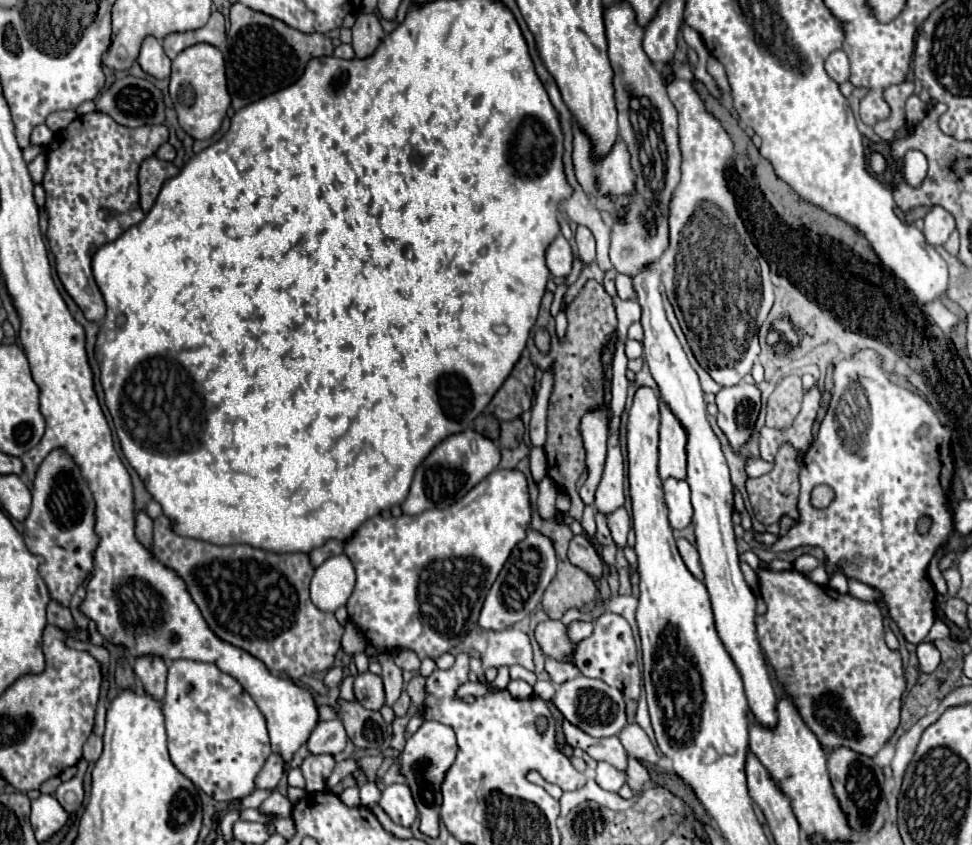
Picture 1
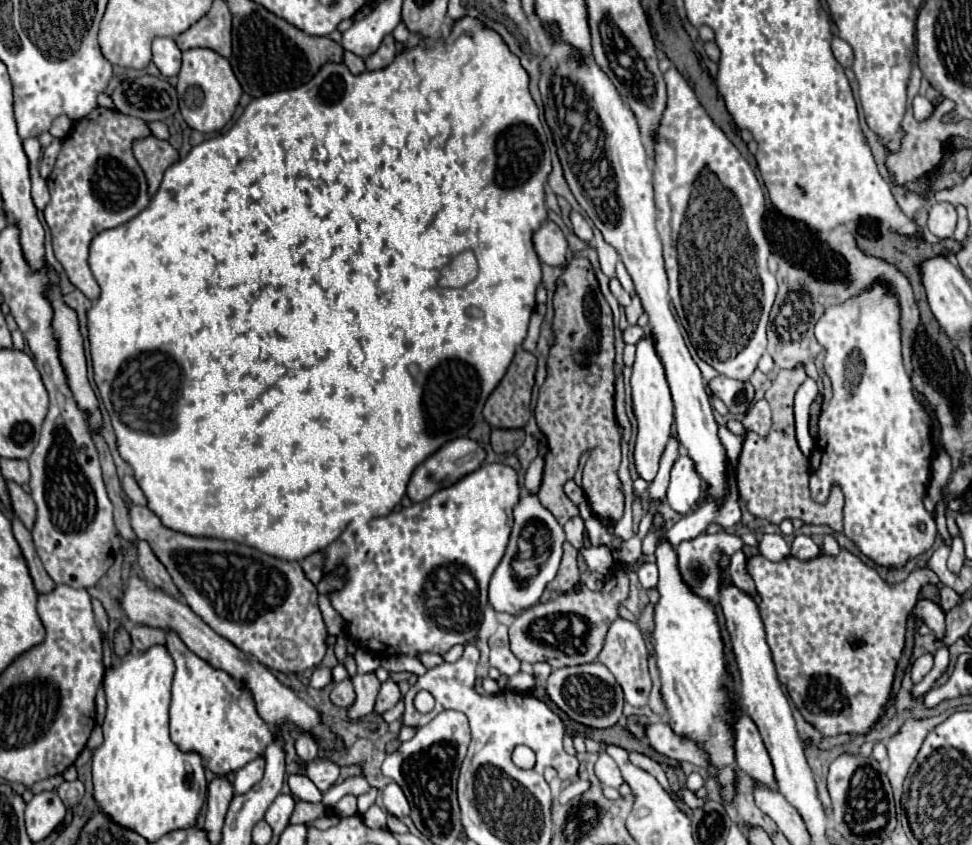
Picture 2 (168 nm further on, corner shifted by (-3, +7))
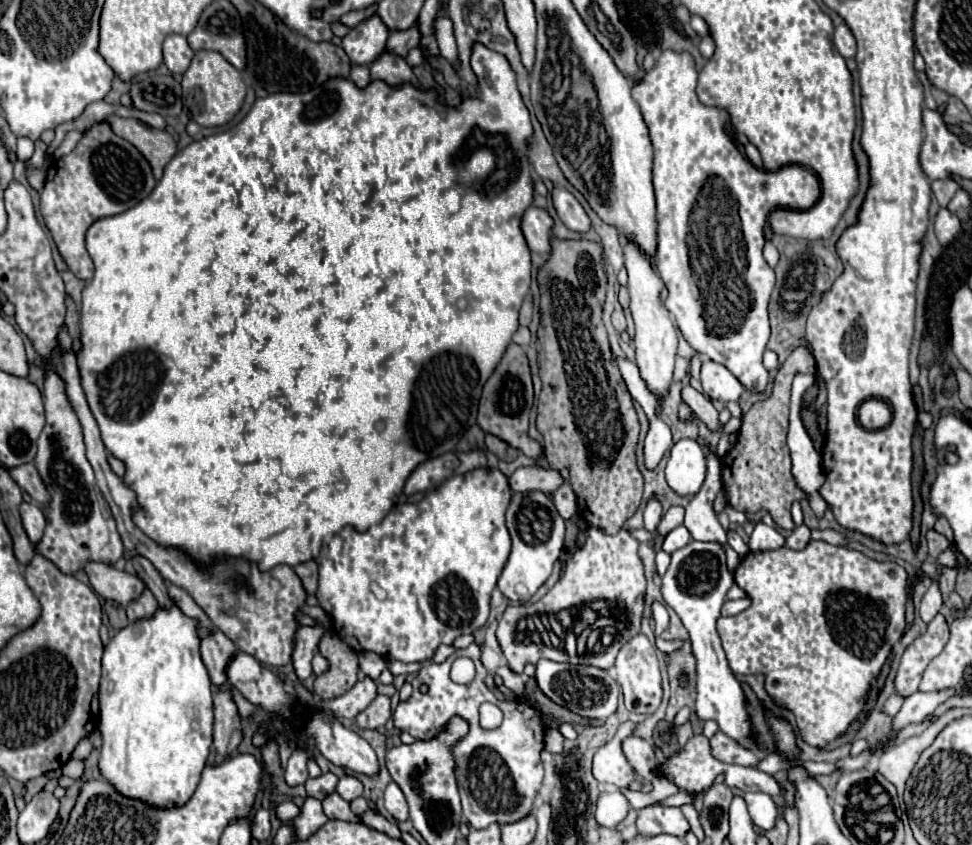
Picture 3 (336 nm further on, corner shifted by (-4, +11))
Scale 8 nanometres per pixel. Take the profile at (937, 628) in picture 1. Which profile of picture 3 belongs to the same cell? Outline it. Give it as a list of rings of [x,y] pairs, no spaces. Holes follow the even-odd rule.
[[[899,693],[891,695],[891,697],[887,699],[887,703],[885,703],[885,713],[887,713],[887,715],[897,715],[899,709],[901,709],[901,705],[903,705],[903,701],[905,701],[905,697],[899,695]]]

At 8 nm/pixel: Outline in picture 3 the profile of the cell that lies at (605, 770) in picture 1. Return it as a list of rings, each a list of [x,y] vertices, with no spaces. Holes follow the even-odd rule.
[[[626,721],[625,725],[619,726],[617,735],[595,753],[593,775],[597,781],[615,787],[627,787],[633,781],[633,771],[621,751],[621,741],[630,736],[636,727],[635,723]]]

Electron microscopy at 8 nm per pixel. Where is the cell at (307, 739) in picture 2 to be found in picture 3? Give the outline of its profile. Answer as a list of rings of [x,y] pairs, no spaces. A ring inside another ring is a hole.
[[[297,747],[293,751],[293,755],[289,757],[289,763],[285,767],[285,781],[289,785],[299,785],[299,783],[305,783],[307,781],[307,759],[309,759],[309,753],[307,749],[303,747]]]

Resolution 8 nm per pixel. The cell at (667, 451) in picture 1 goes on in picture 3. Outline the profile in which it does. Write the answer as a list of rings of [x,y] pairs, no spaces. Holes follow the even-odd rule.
[[[655,495],[647,501],[647,507],[645,507],[643,513],[645,513],[645,529],[647,531],[655,531],[659,521],[661,521],[661,515],[663,515],[661,503],[659,503],[659,499]]]

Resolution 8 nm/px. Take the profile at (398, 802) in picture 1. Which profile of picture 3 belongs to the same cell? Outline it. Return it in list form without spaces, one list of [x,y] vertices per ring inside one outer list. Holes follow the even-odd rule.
[[[389,783],[387,789],[385,789],[385,809],[397,819],[397,821],[405,821],[409,817],[409,811],[407,811],[407,801],[405,801],[405,795],[401,793],[399,785],[397,783]]]

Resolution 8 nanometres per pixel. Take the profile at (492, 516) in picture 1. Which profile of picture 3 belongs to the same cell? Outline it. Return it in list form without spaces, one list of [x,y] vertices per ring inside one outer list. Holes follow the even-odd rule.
[[[481,467],[481,469],[473,469],[469,473],[463,473],[463,475],[449,477],[439,487],[427,491],[425,497],[421,501],[417,501],[417,503],[395,505],[389,511],[389,515],[381,521],[381,525],[377,523],[377,525],[369,527],[363,533],[355,531],[353,527],[345,527],[337,535],[331,535],[329,539],[325,539],[323,549],[321,549],[319,557],[315,559],[317,565],[319,565],[317,599],[319,599],[319,605],[333,619],[333,627],[335,627],[337,635],[357,653],[359,651],[373,651],[373,653],[377,653],[377,655],[381,655],[385,659],[397,659],[397,661],[403,661],[403,663],[411,663],[411,661],[431,661],[437,645],[441,645],[441,643],[451,645],[457,637],[471,635],[479,627],[483,627],[487,623],[487,617],[489,617],[491,591],[495,589],[497,577],[501,575],[501,569],[503,569],[503,565],[505,565],[505,561],[509,557],[509,549],[511,549],[511,537],[509,537],[509,531],[505,527],[505,511],[509,507],[511,495],[513,493],[511,493],[511,487],[509,487],[509,479],[499,469]]]

